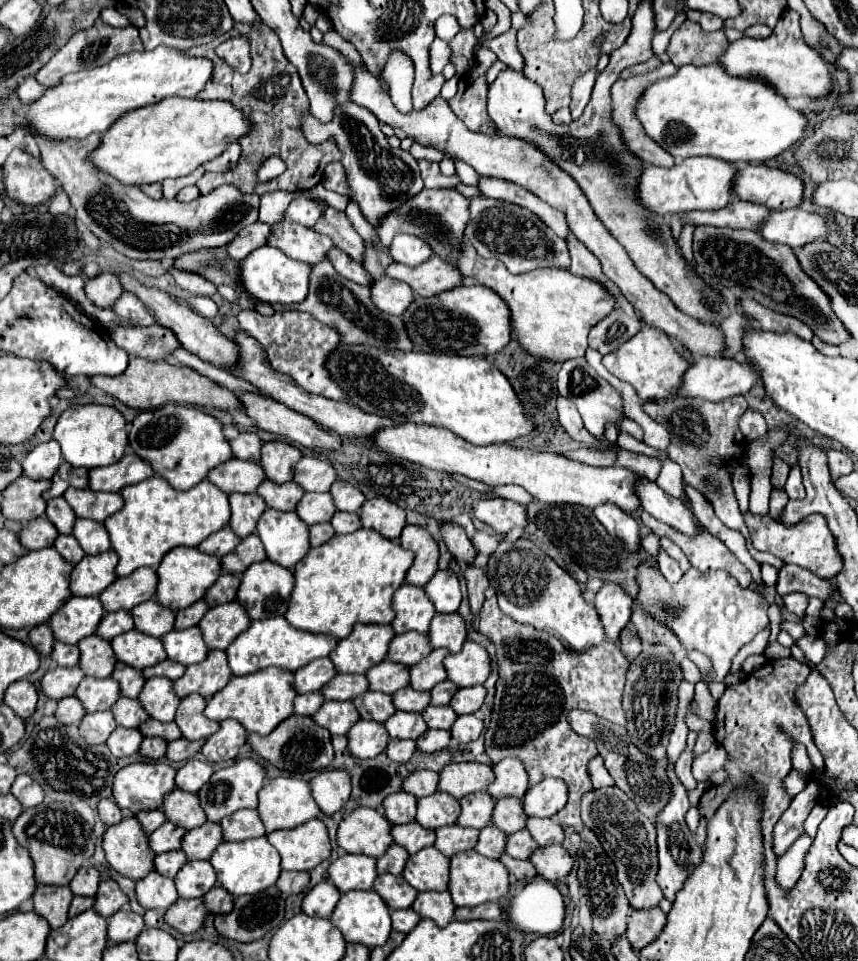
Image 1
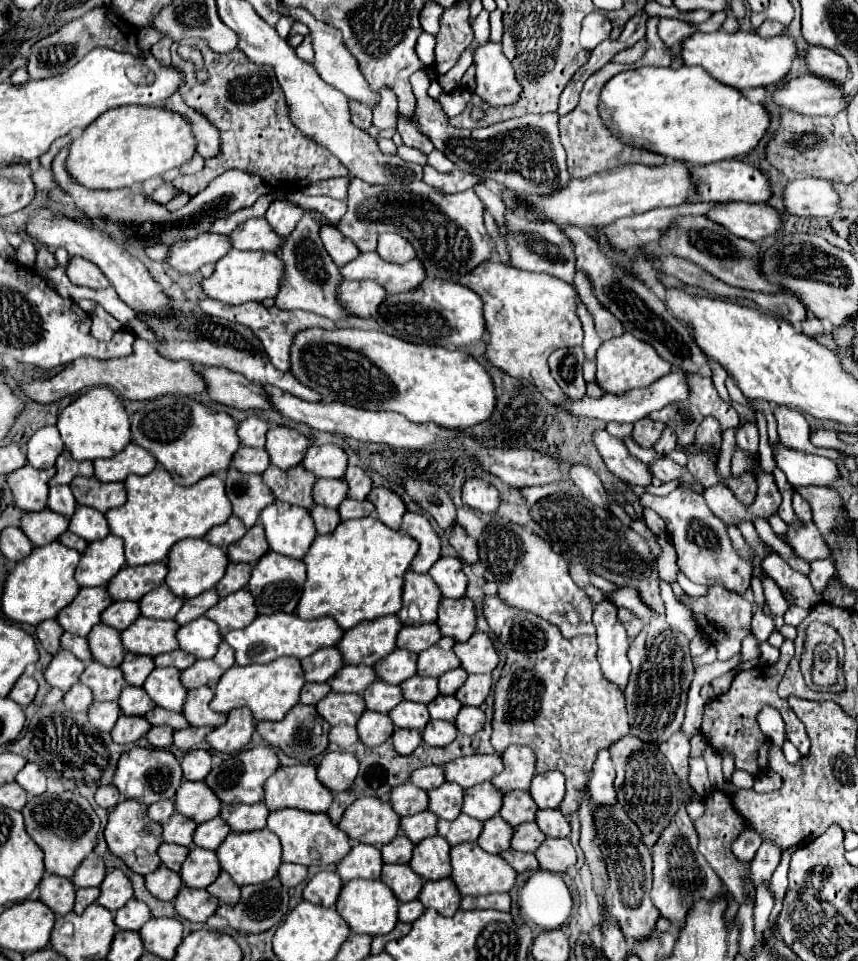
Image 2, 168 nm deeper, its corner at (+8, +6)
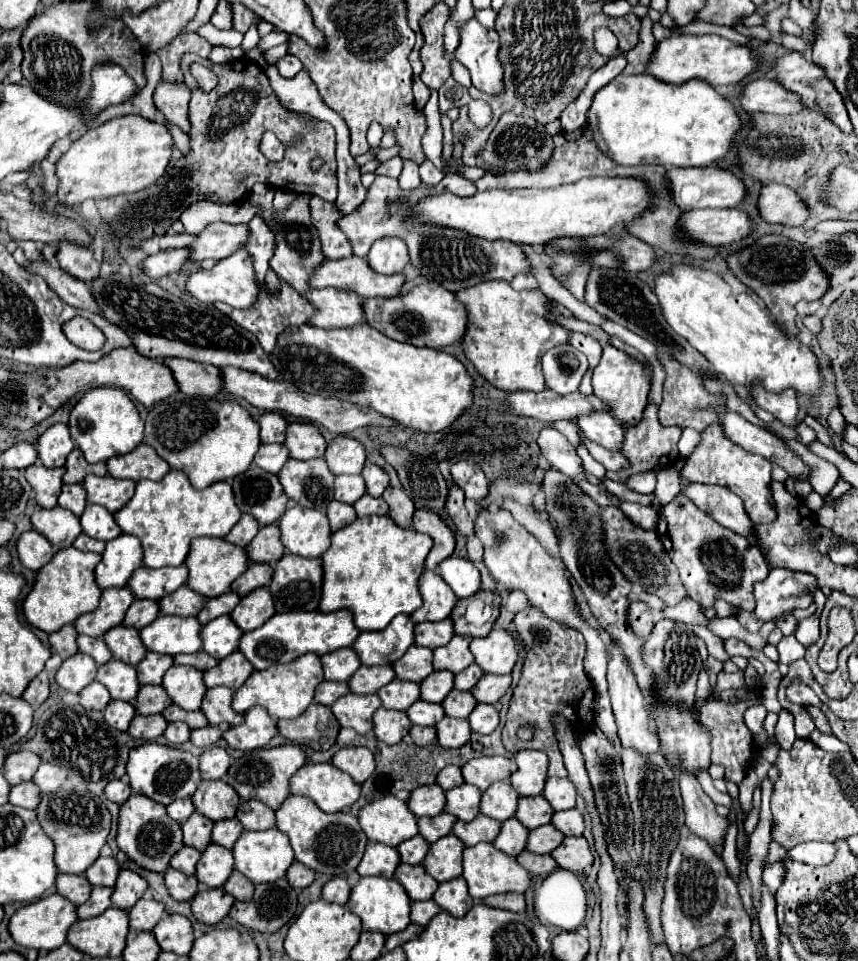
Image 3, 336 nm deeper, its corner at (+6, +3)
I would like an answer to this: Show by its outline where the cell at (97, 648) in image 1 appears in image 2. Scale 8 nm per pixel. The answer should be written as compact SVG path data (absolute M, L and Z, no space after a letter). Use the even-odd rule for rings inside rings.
M97 624L97 628L93 628L93 632L89 632L87 636L89 642L89 650L93 652L93 660L105 666L119 666L123 660L123 646L119 640L119 632L105 626L105 624Z

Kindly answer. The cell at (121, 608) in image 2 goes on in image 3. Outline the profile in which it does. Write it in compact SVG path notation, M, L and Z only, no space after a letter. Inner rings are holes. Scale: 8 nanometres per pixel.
M135 599L133 605L129 607L127 615L125 615L123 625L135 627L135 629L143 629L151 621L155 621L159 615L161 615L159 601L153 601L153 599Z

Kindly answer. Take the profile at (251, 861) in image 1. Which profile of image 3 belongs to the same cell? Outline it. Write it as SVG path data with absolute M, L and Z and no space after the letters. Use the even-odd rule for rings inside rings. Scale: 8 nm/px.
M277 827L267 831L243 831L233 847L235 869L253 883L273 883L285 877L293 863L293 849Z

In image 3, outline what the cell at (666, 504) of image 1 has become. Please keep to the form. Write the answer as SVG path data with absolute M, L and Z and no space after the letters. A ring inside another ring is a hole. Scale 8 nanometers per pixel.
M593 411L589 415L581 415L577 425L591 441L603 445L609 451L621 451L623 427L619 427L619 423L613 419L611 413Z

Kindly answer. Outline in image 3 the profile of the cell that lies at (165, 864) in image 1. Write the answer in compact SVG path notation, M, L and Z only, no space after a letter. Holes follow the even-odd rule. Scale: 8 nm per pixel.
M183 847L181 851L177 851L171 859L171 867L181 871L181 873L195 873L195 867L197 867L197 861L201 859L201 851L195 851L193 847Z

